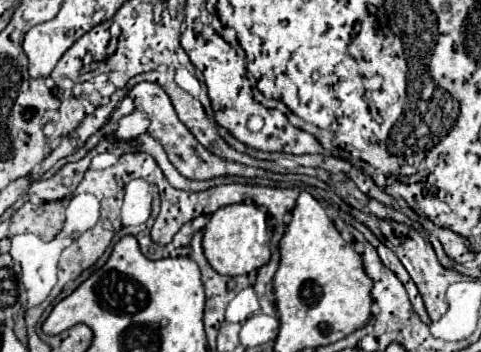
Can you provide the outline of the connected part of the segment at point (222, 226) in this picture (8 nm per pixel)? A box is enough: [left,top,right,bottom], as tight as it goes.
[202,204,270,276]

